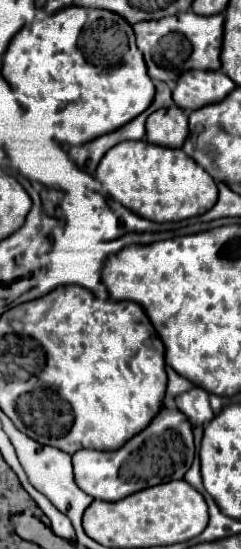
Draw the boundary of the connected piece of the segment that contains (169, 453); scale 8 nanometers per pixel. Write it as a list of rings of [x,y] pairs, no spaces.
[[[162,407],[146,429],[126,441],[118,451],[80,449],[72,455],[78,487],[94,499],[120,501],[136,491],[182,479],[194,461],[194,437],[190,419],[178,407]]]

